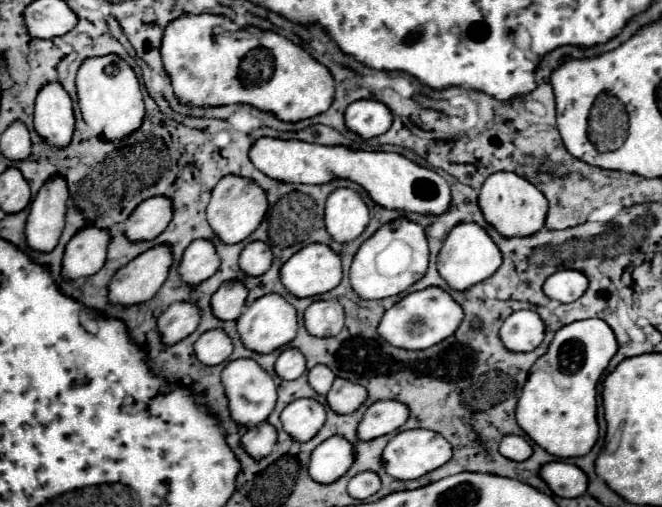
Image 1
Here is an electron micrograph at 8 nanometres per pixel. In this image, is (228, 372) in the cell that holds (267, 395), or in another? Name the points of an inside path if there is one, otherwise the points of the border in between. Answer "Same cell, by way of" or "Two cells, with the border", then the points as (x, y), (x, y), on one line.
Same cell, by way of (259, 378)

